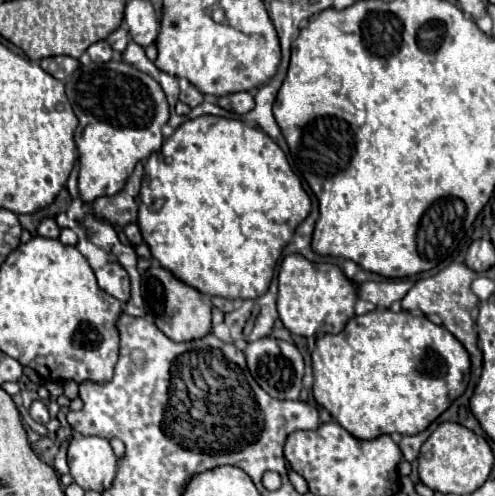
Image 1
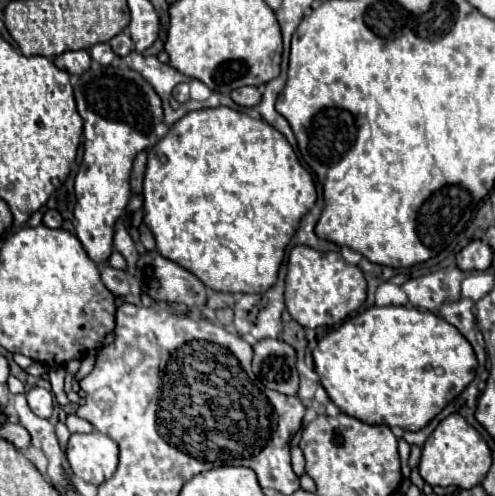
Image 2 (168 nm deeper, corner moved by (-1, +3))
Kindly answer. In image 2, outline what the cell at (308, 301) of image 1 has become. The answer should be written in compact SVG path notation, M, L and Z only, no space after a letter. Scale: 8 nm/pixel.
M295 246L287 260L285 278L285 306L295 322L305 328L341 324L355 312L367 296L365 276L357 266L345 264L339 252L317 252L309 246Z

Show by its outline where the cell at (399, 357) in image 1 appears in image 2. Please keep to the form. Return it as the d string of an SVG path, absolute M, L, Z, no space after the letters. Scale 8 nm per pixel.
M373 306L373 308L367 308L351 318L347 318L337 330L329 332L319 344L317 344L317 352L313 352L313 360L315 360L315 372L319 374L319 380L321 380L321 386L327 390L331 402L347 416L353 416L365 424L387 424L389 428L393 426L401 426L403 430L421 430L425 428L445 406L449 400L453 400L455 396L459 396L463 392L463 388L473 380L473 372L477 368L477 358L475 358L475 352L471 348L471 344L463 338L463 334L451 326L449 322L445 322L441 316L433 314L433 312L419 312L417 308L413 306Z

